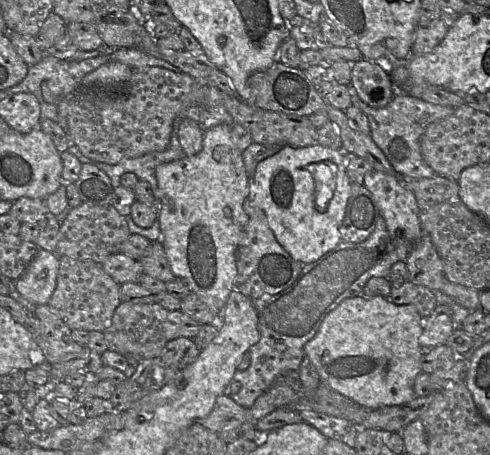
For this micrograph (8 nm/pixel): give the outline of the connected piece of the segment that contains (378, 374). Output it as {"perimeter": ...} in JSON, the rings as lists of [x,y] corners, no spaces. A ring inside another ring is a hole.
{"perimeter":[[[380,296],[345,299],[324,318],[316,335],[304,345],[304,354],[313,364],[321,382],[358,405],[379,408],[408,403],[417,397],[413,385],[416,376],[422,372],[422,319],[413,306],[397,306]]]}

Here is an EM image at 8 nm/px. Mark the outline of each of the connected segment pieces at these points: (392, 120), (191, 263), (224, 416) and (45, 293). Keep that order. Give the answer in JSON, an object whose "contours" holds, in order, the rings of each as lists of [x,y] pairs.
{"contours":[[[[351,84],[347,85],[347,88],[352,105],[358,107],[368,119],[369,135],[372,141],[384,153],[399,175],[412,179],[426,179],[437,176],[422,157],[420,139],[429,124],[450,116],[455,108],[431,104],[407,93],[396,92],[395,87],[395,94],[388,105],[376,109],[362,102]]],[[[218,125],[204,131],[200,153],[160,164],[156,167],[155,174],[158,188],[162,191],[162,199],[157,202],[161,243],[172,272],[176,278],[187,284],[191,293],[197,295],[220,317],[229,295],[234,290],[237,276],[237,248],[243,236],[243,229],[249,220],[243,209],[244,201],[249,197],[249,178],[244,167],[242,152],[232,140],[231,127]]],[[[224,393],[217,397],[211,413],[196,423],[200,423],[216,433],[237,429],[247,422],[255,426],[259,419],[253,418],[248,409],[239,405]]],[[[39,249],[25,273],[14,281],[16,290],[34,304],[48,304],[56,288],[59,257]]]]}

